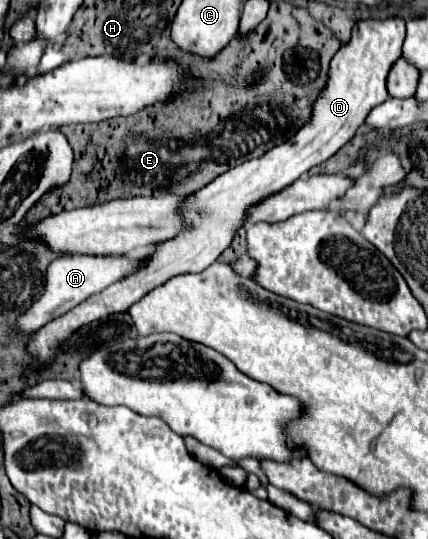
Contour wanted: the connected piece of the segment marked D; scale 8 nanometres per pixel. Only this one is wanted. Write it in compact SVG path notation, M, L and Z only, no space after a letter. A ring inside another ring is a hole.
M392 18L392 20L360 20L354 30L352 30L352 38L348 44L344 44L338 54L332 58L330 62L330 70L328 70L328 80L326 80L326 86L324 90L318 94L318 98L314 100L312 104L312 114L310 114L310 120L286 142L274 146L270 152L266 152L264 156L256 158L256 160L248 160L248 162L242 162L240 166L224 172L222 176L218 176L216 180L212 180L208 186L204 186L202 190L198 190L196 194L192 194L186 202L186 208L182 208L182 216L184 216L184 222L186 226L192 226L184 232L180 232L174 240L170 242L164 242L164 244L158 244L156 252L152 252L152 258L148 262L146 268L142 268L140 272L128 276L128 278L122 278L120 282L108 286L106 290L102 290L100 294L94 294L90 296L88 300L84 300L82 304L78 304L76 308L72 308L70 312L66 312L64 316L48 322L46 326L42 326L38 330L38 334L34 334L34 340L30 340L30 352L36 356L38 362L42 364L48 364L56 346L70 338L70 334L74 330L78 330L80 326L86 326L94 320L100 320L108 314L116 314L116 312L124 312L128 310L136 300L140 300L142 296L146 296L150 290L154 290L156 286L160 286L162 282L170 280L172 276L178 276L178 274L188 274L188 272L202 272L206 270L210 264L216 262L216 258L230 246L230 240L234 238L234 232L244 224L244 212L260 202L262 198L270 196L270 194L276 194L280 192L284 186L292 184L294 180L298 180L302 174L306 174L310 168L326 162L332 154L336 154L344 144L348 144L356 130L364 124L368 112L376 106L376 104L382 104L386 98L388 98L388 92L386 92L386 76L390 72L390 68L394 66L394 62L402 56L402 42L404 42L404 20L400 18Z

